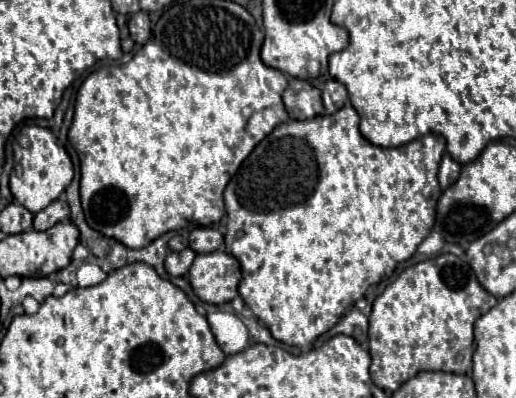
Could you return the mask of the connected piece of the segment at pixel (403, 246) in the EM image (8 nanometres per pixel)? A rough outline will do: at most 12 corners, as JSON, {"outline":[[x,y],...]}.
{"outline":[[289,120],[225,188],[239,296],[289,346],[435,222],[445,138]]}

